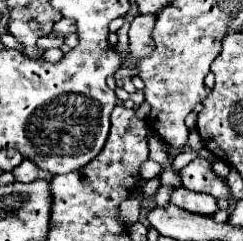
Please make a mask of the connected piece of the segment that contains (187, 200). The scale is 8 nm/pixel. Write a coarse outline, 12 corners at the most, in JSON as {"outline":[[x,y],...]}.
{"outline":[[173,189],[171,203],[185,211],[213,215],[215,197]]}

